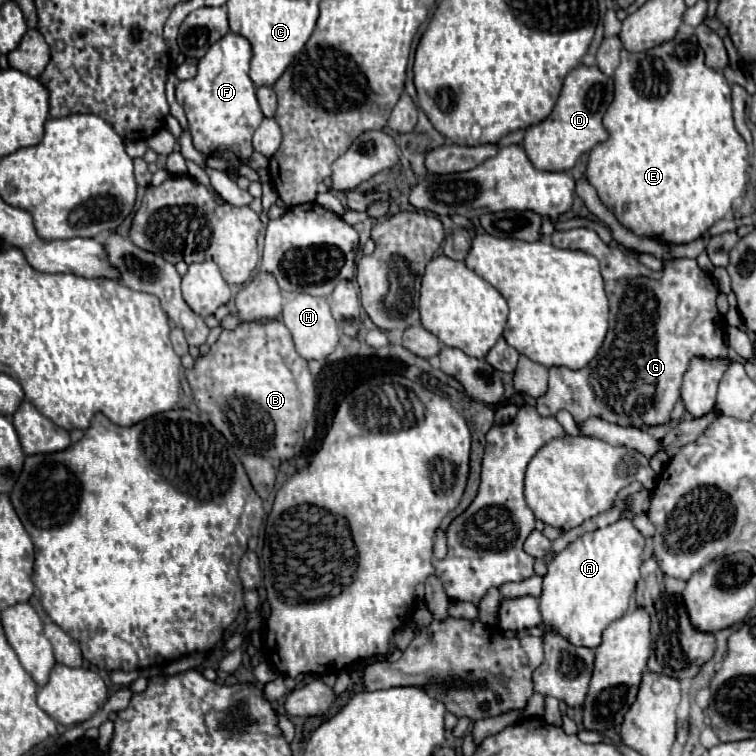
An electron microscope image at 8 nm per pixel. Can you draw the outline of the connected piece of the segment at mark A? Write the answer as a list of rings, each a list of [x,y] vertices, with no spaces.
[[[619,519],[605,529],[581,535],[565,551],[557,553],[543,577],[539,611],[543,627],[563,635],[575,647],[595,649],[603,629],[619,619],[631,605],[645,539],[629,519]]]

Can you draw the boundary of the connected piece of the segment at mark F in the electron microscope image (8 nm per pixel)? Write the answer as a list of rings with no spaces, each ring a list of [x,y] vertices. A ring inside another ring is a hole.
[[[227,33],[199,59],[197,75],[193,79],[179,81],[177,85],[177,103],[185,109],[195,149],[211,157],[225,159],[229,163],[227,173],[233,181],[239,179],[239,167],[251,157],[251,137],[265,119],[255,97],[255,85],[249,79],[251,57],[249,41],[241,35]]]

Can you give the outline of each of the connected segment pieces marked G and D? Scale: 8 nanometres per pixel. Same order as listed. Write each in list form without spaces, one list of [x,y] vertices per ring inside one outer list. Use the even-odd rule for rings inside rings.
[[[585,227],[569,229],[569,231],[555,231],[553,237],[551,237],[551,241],[553,241],[553,245],[559,247],[559,249],[579,249],[579,251],[585,251],[585,253],[589,253],[589,255],[593,255],[593,257],[597,257],[597,259],[601,261],[601,273],[603,273],[603,279],[605,279],[605,293],[607,293],[607,297],[609,297],[611,313],[609,313],[609,333],[607,333],[607,337],[605,337],[605,341],[603,341],[599,353],[595,355],[595,359],[593,359],[587,367],[577,369],[577,371],[573,371],[573,369],[569,369],[569,367],[551,367],[551,369],[549,369],[549,389],[547,389],[545,395],[541,395],[541,397],[537,399],[537,413],[543,415],[543,417],[549,417],[549,415],[555,415],[559,409],[565,409],[565,411],[569,411],[569,413],[573,415],[573,419],[575,419],[577,425],[585,423],[589,417],[599,417],[599,419],[603,419],[603,421],[607,421],[607,423],[619,423],[619,425],[629,425],[629,427],[639,427],[639,429],[641,429],[641,427],[647,427],[647,425],[667,425],[667,423],[671,421],[671,411],[673,411],[675,403],[677,403],[679,397],[681,397],[681,381],[683,381],[683,375],[685,375],[685,371],[687,371],[691,359],[693,359],[693,357],[701,357],[701,359],[725,359],[725,357],[727,357],[725,321],[723,321],[721,313],[719,313],[717,307],[715,307],[715,297],[719,295],[719,291],[717,291],[717,287],[715,287],[711,275],[705,273],[705,271],[697,265],[695,259],[675,259],[675,261],[671,261],[671,263],[665,265],[665,271],[655,273],[655,271],[647,269],[643,263],[639,263],[639,253],[633,253],[633,251],[623,253],[623,251],[619,251],[619,249],[611,249],[611,247],[607,247],[607,245],[599,239],[599,235],[597,235],[593,229],[585,229]]]
[[[579,65],[575,67],[563,83],[561,95],[553,113],[541,121],[525,129],[523,149],[531,163],[543,171],[569,171],[577,159],[591,151],[597,143],[607,139],[607,129],[603,127],[603,115],[613,99],[613,77],[607,77],[599,67]]]

